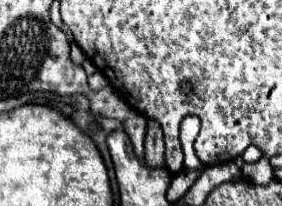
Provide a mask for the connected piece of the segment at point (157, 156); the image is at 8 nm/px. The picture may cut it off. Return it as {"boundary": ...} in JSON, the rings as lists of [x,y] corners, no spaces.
{"boundary":[[[147,119],[147,135],[145,135],[145,163],[149,167],[165,167],[163,161],[163,131],[155,119]]]}

